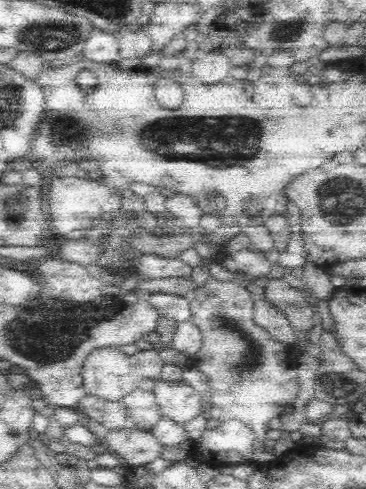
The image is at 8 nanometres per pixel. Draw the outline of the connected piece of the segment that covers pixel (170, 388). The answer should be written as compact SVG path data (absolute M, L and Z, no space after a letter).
M158 378L153 391L162 416L178 424L183 425L201 414L201 394L183 380L168 382Z

